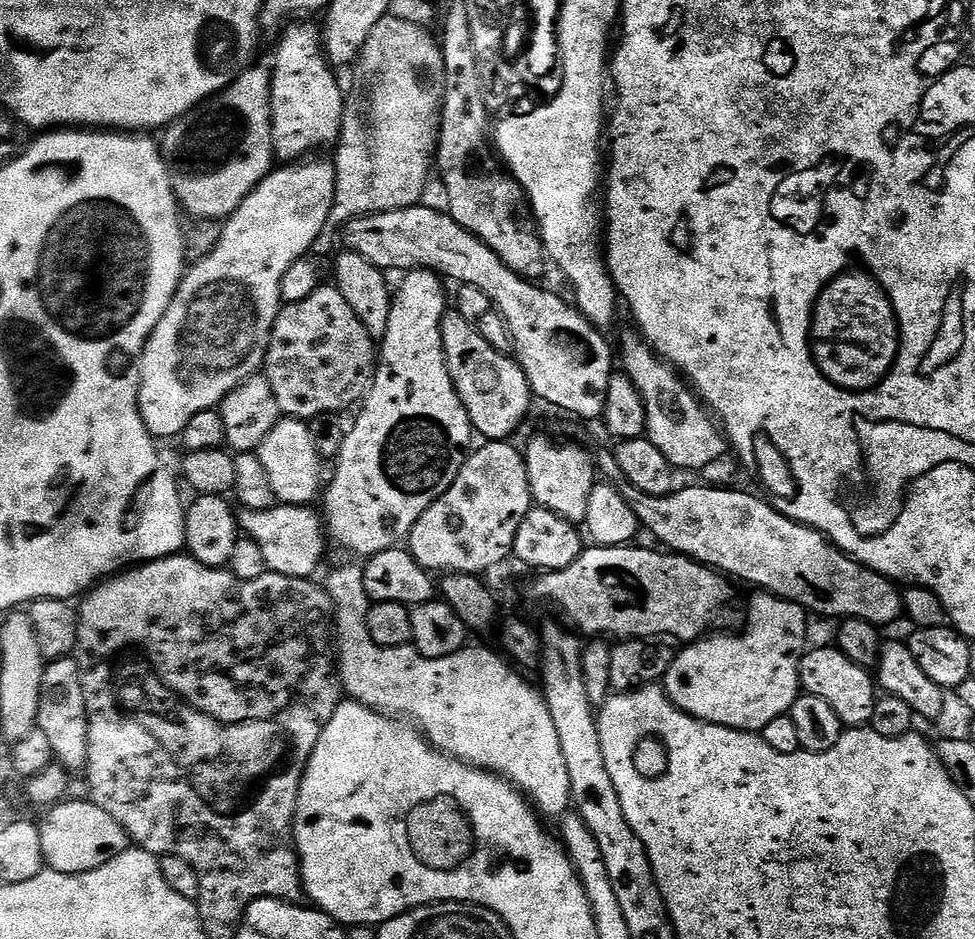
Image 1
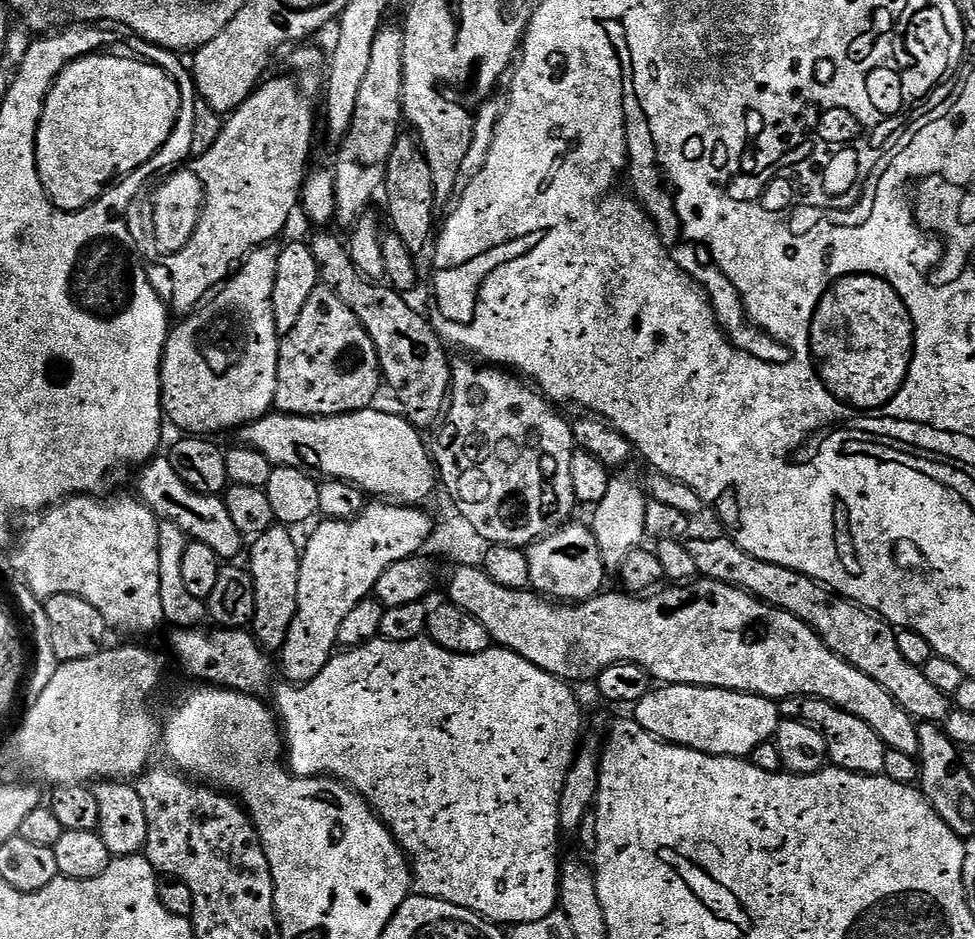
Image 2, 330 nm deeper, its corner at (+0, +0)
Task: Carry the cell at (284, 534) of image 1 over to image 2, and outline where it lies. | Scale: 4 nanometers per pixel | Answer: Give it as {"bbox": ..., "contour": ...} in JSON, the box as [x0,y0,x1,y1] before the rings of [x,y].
{"bbox":[139,458,242,562],"contour":[[[167,458],[149,460],[139,476],[139,499],[155,514],[157,520],[174,523],[189,541],[197,540],[210,546],[210,550],[214,550],[214,554],[218,554],[221,561],[232,562],[237,559],[242,537],[234,522],[230,522],[230,510],[226,510],[220,496],[207,496],[190,490],[190,486],[186,486],[186,482],[182,482],[182,478],[174,474],[174,466],[170,466]]]}

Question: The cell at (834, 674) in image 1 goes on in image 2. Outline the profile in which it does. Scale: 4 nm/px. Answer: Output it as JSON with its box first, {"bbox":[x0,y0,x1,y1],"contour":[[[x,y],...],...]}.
{"bbox":[779,696,888,776],"contour":[[[813,696],[786,698],[779,701],[779,705],[780,715],[783,719],[801,720],[814,726],[814,730],[823,734],[826,738],[829,761],[835,767],[863,776],[879,776],[883,773],[888,748],[882,742],[882,738],[878,738],[878,734],[874,734],[874,730],[870,730],[870,726],[866,726],[866,722],[862,722],[862,718],[854,718],[854,714]]]}

